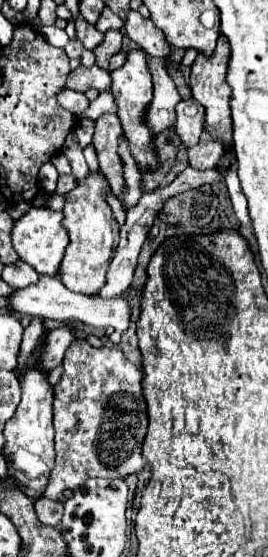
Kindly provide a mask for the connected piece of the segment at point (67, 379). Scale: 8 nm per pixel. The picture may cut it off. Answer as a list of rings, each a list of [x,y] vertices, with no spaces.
[[[75,338],[63,358],[63,376],[55,384],[53,426],[55,426],[55,468],[43,492],[49,500],[61,500],[65,490],[79,490],[87,478],[127,478],[145,468],[141,446],[147,430],[147,406],[141,392],[141,368],[133,366],[117,348],[95,348],[85,338]]]

